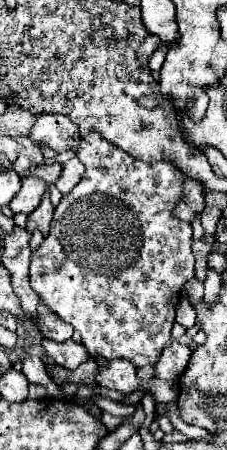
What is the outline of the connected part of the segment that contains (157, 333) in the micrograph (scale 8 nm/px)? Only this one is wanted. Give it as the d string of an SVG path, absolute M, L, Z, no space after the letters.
M92 132L92 134L82 138L82 144L80 144L80 150L78 150L76 156L86 166L86 172L84 172L82 180L76 184L76 188L68 196L64 196L62 202L56 206L54 220L52 220L52 226L50 226L50 234L44 238L40 248L32 254L30 286L38 292L38 296L48 304L48 308L52 312L56 312L62 320L72 324L82 334L82 344L90 350L92 356L104 356L108 360L126 358L136 368L146 366L146 364L156 364L160 354L162 354L162 350L172 340L170 330L172 330L172 324L174 324L174 310L176 310L176 304L180 300L180 290L182 290L182 286L188 280L194 278L192 226L188 222L182 222L182 220L174 218L174 214L172 214L176 202L182 198L186 176L180 174L182 170L174 170L174 166L170 166L170 162L142 162L140 158L130 158L130 154L124 152L122 148L115 144L108 142L96 132Z

